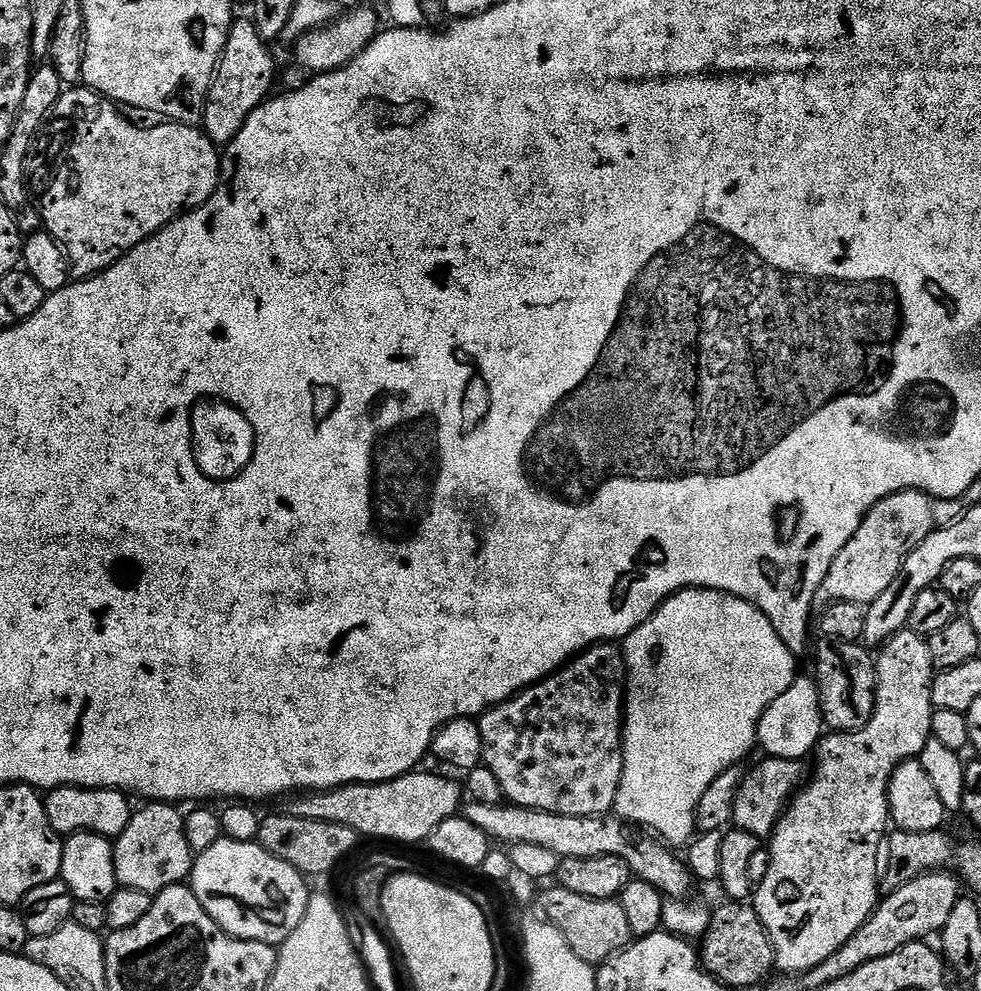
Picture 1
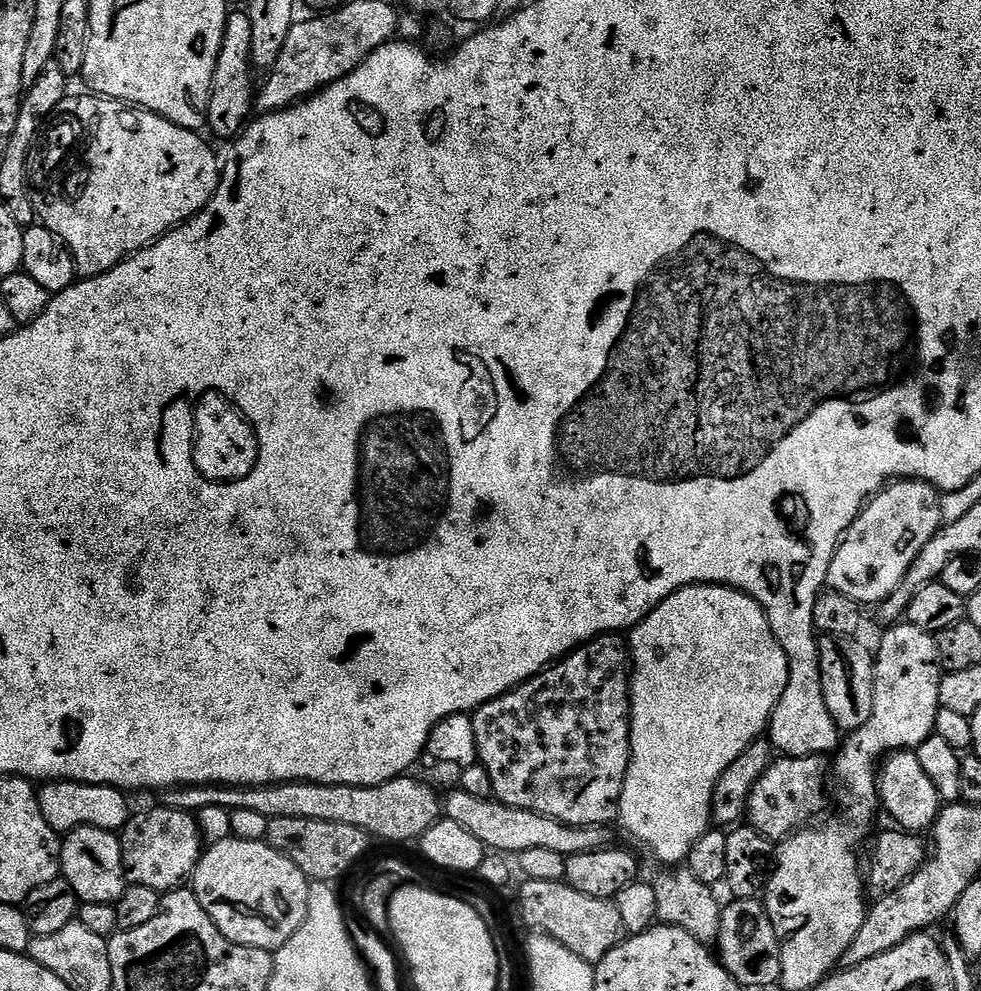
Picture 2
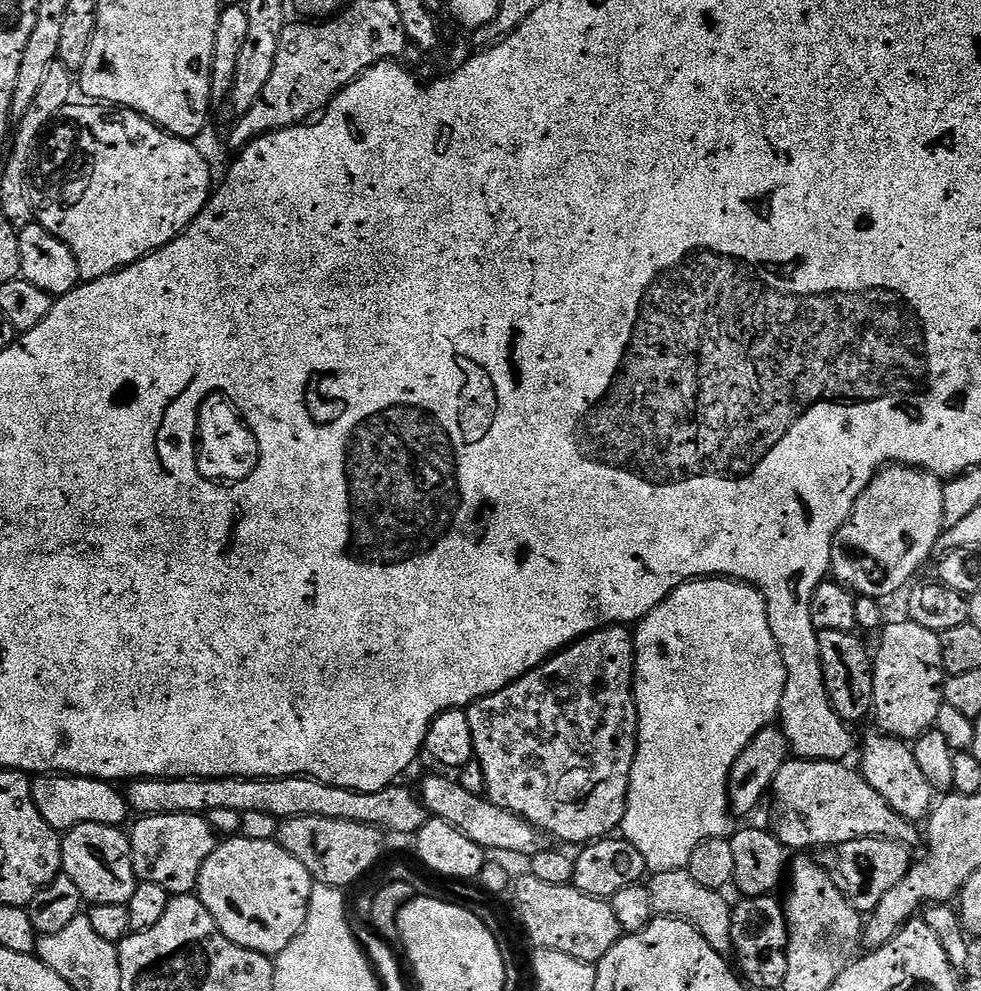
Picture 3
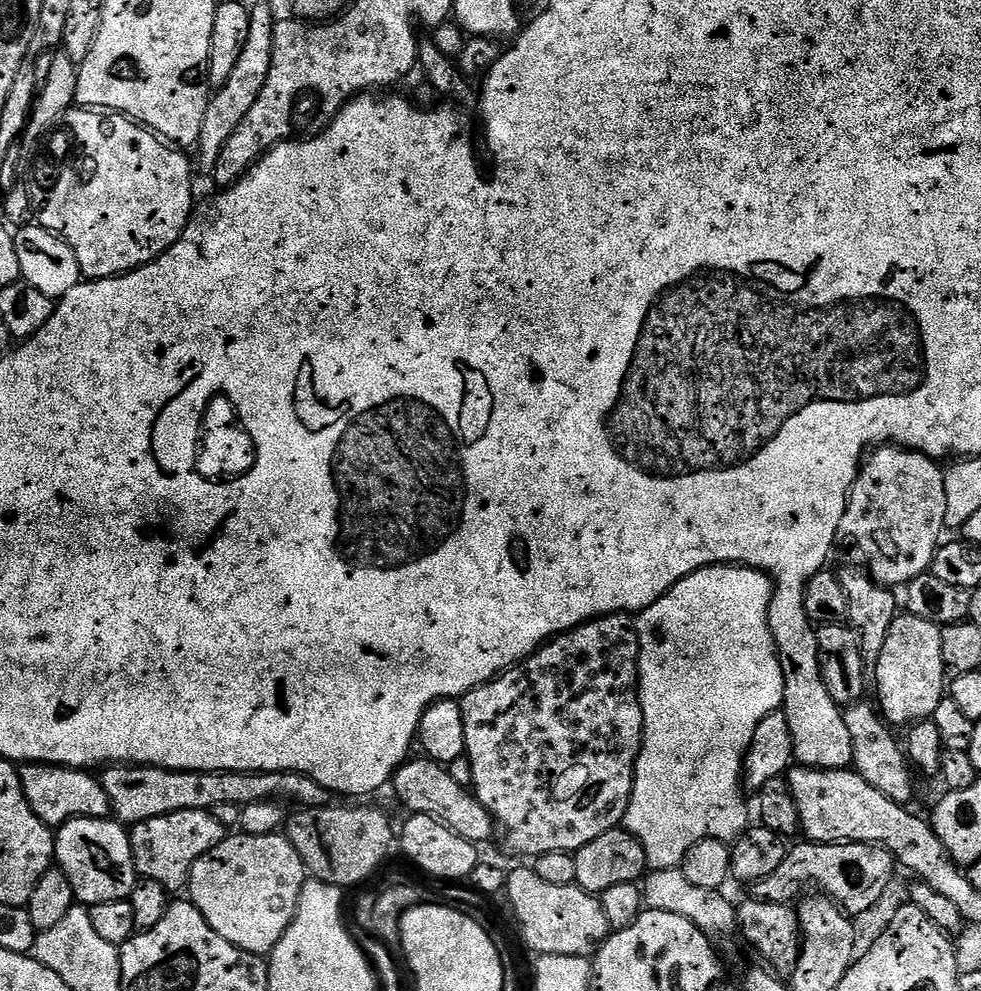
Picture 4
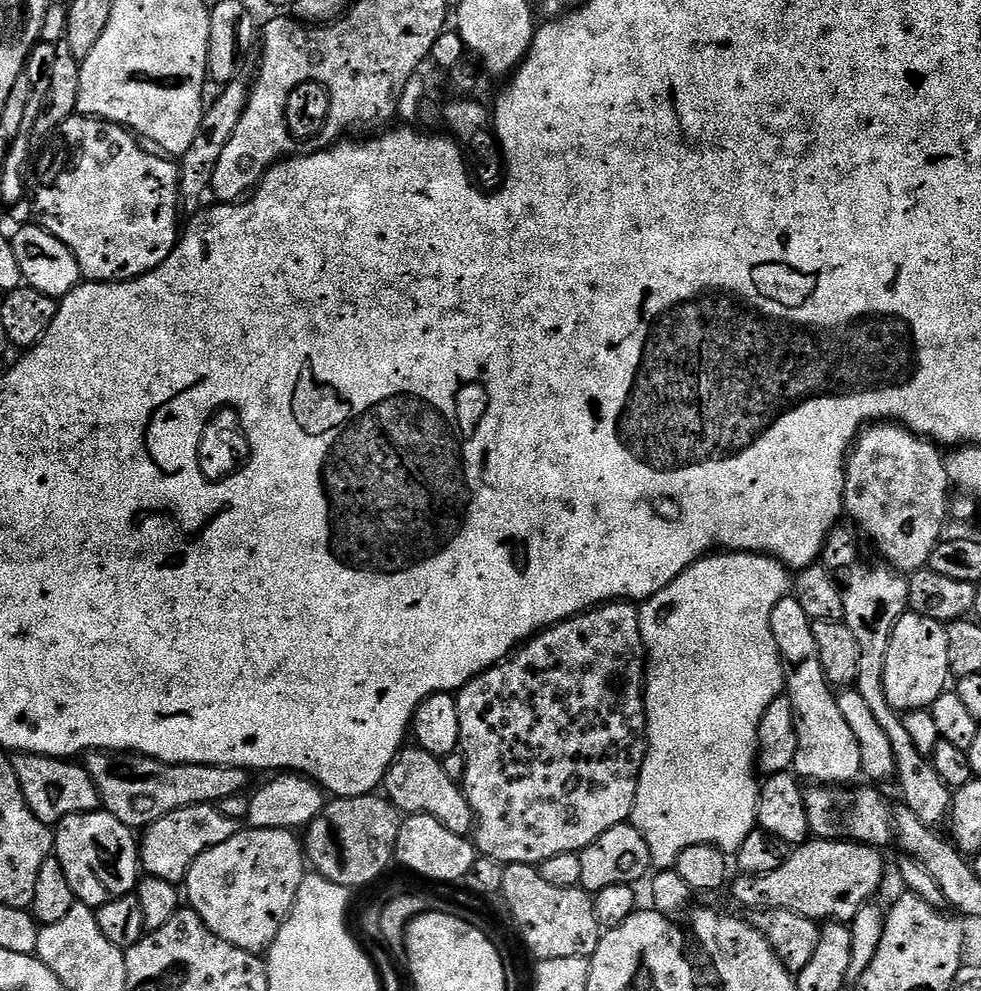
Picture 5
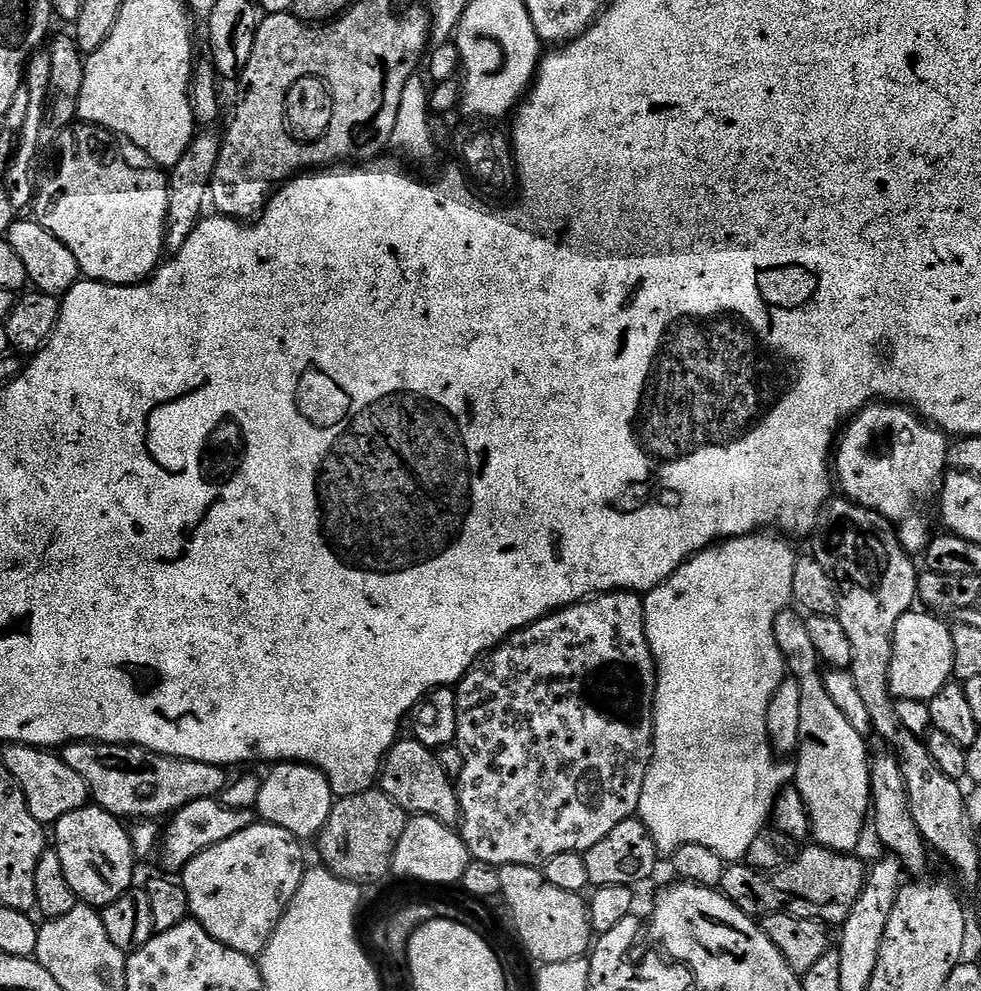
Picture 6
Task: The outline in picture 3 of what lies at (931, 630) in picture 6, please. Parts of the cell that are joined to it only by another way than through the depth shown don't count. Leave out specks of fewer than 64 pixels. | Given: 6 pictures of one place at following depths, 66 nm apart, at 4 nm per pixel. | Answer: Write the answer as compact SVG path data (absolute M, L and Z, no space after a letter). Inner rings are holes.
M901 618L897 624L887 624L879 633L880 649L877 652L875 649L872 666L874 717L880 723L881 733L912 742L935 725L938 710L945 703L942 646L937 633L907 618Z

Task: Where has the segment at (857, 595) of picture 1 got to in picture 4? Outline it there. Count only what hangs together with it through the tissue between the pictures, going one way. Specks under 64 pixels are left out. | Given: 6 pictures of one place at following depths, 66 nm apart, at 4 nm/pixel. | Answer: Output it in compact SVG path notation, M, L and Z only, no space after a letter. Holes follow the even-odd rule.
M880 446L867 457L860 475L852 483L852 493L848 495L848 505L840 523L840 536L860 551L868 575L877 584L907 586L911 580L931 569L936 549L942 543L940 535L946 532L944 468L936 464L939 463L933 457L913 452L910 448Z

